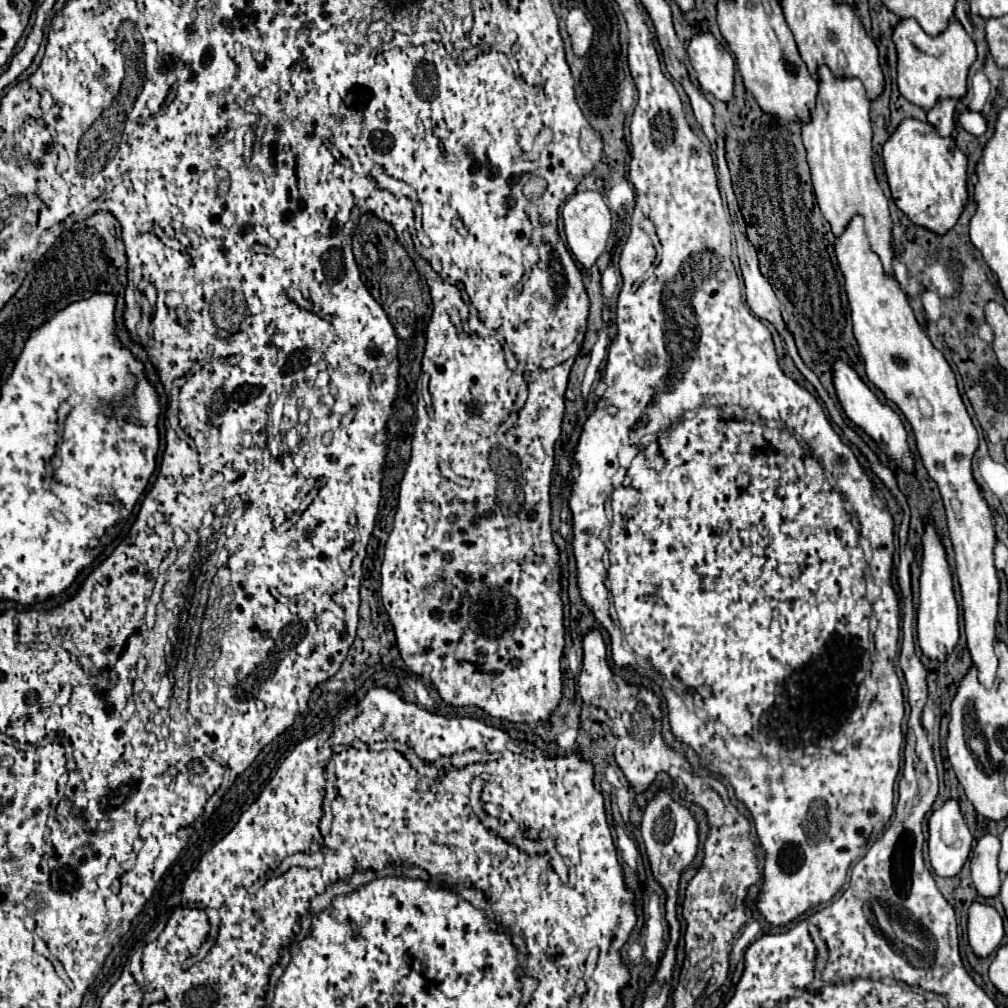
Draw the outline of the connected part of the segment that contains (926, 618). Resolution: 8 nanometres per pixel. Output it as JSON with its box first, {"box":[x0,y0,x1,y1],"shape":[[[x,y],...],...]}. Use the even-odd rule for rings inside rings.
{"box":[918,522,958,662],"shape":[[[930,522],[924,526],[922,534],[922,574],[920,574],[920,598],[918,598],[918,644],[922,652],[932,658],[942,662],[948,652],[954,650],[958,644],[958,602],[954,596],[954,586],[952,586],[952,572],[948,566],[946,550],[942,546],[942,540],[938,538],[938,532]]]}

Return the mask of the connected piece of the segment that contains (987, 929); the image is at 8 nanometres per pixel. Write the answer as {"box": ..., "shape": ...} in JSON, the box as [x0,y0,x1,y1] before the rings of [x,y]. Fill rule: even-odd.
{"box":[968,902,1002,958],"shape":[[[972,902],[968,910],[968,940],[974,954],[986,958],[1000,946],[1002,936],[1002,916],[996,908],[984,902]]]}

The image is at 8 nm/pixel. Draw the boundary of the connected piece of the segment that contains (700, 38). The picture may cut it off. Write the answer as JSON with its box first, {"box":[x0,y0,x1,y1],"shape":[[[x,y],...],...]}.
{"box":[688,32,734,102],"shape":[[[710,32],[698,34],[690,40],[688,58],[698,72],[702,90],[714,94],[722,102],[732,100],[734,58]]]}

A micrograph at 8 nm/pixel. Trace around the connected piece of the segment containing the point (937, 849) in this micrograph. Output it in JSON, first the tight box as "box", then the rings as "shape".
{"box":[928,800,972,876],"shape":[[[948,800],[928,820],[928,856],[938,876],[956,876],[970,856],[972,834],[960,814],[958,802]]]}

